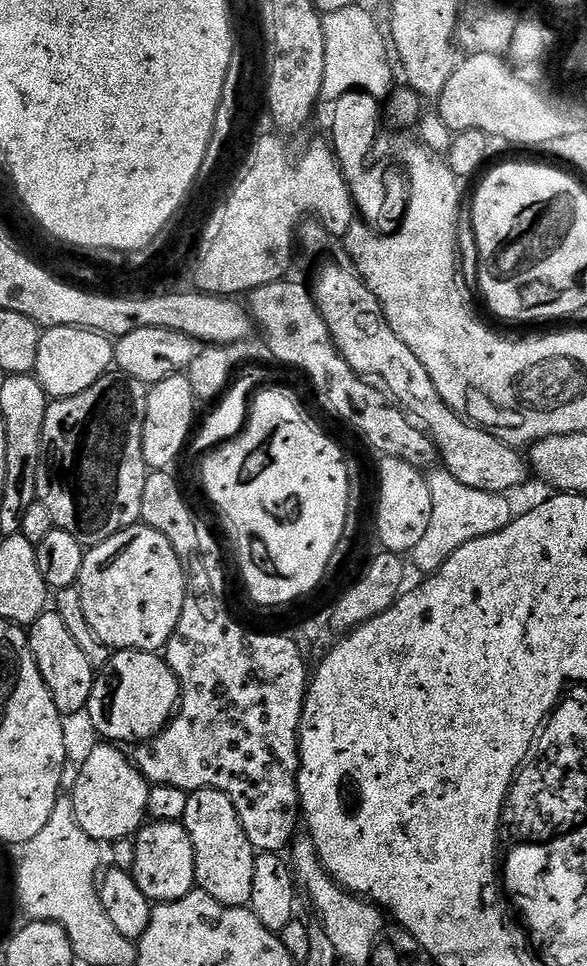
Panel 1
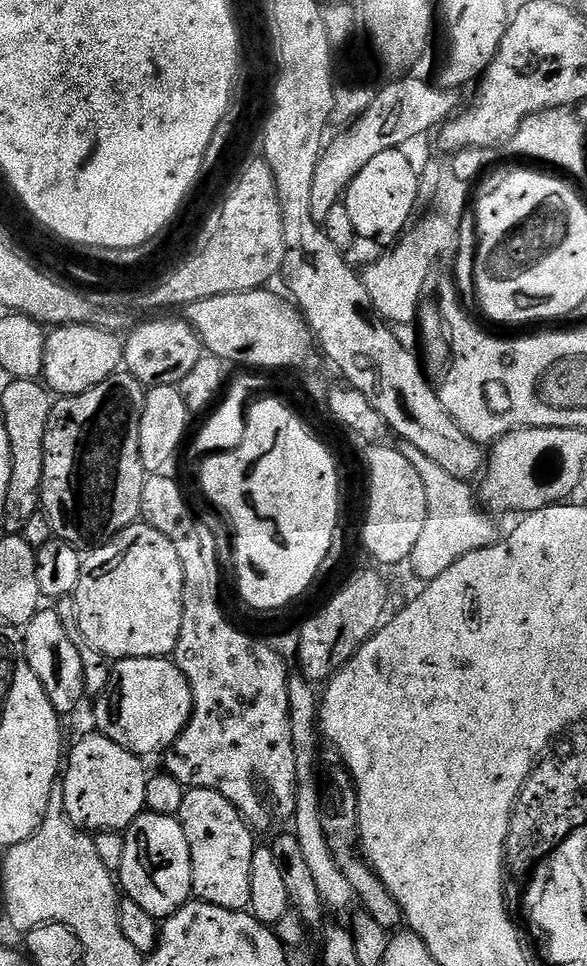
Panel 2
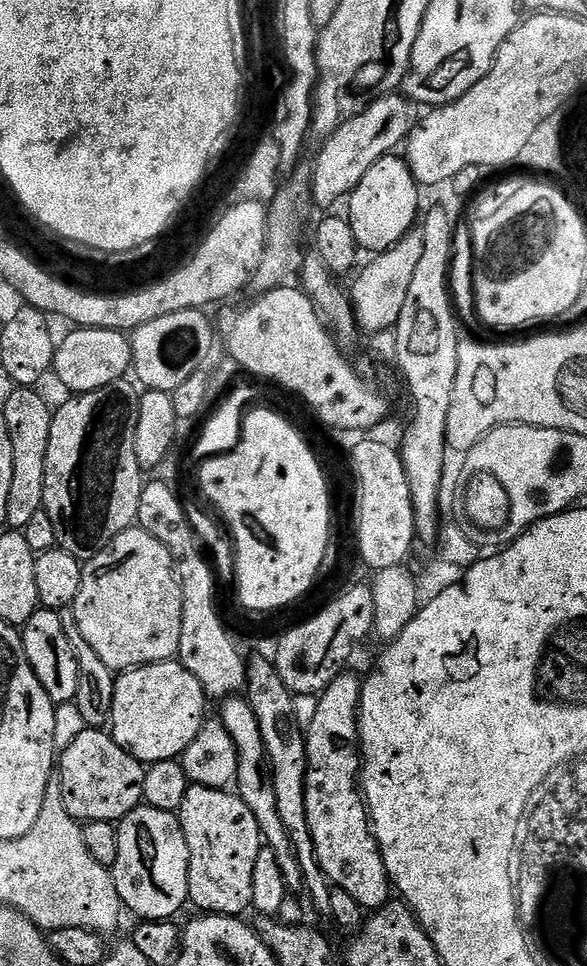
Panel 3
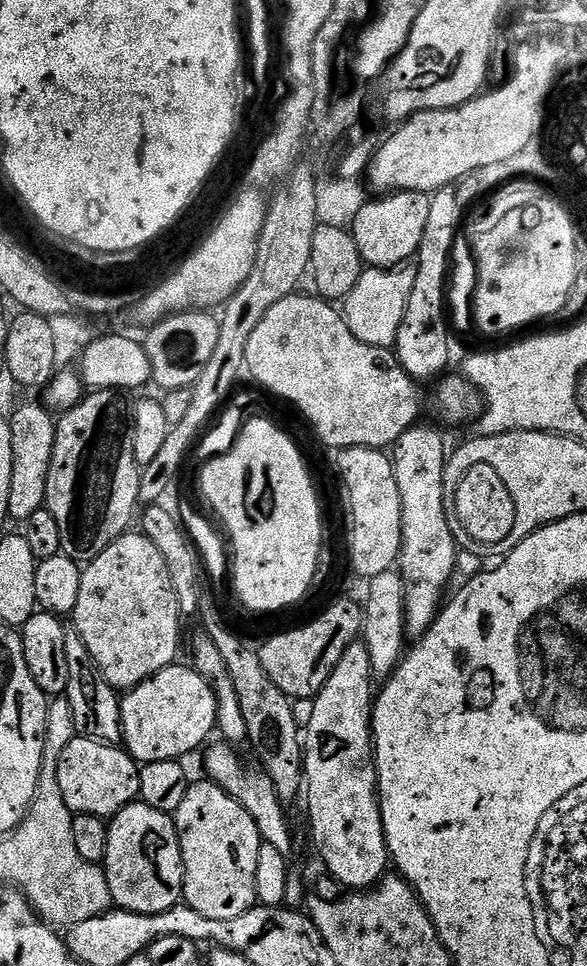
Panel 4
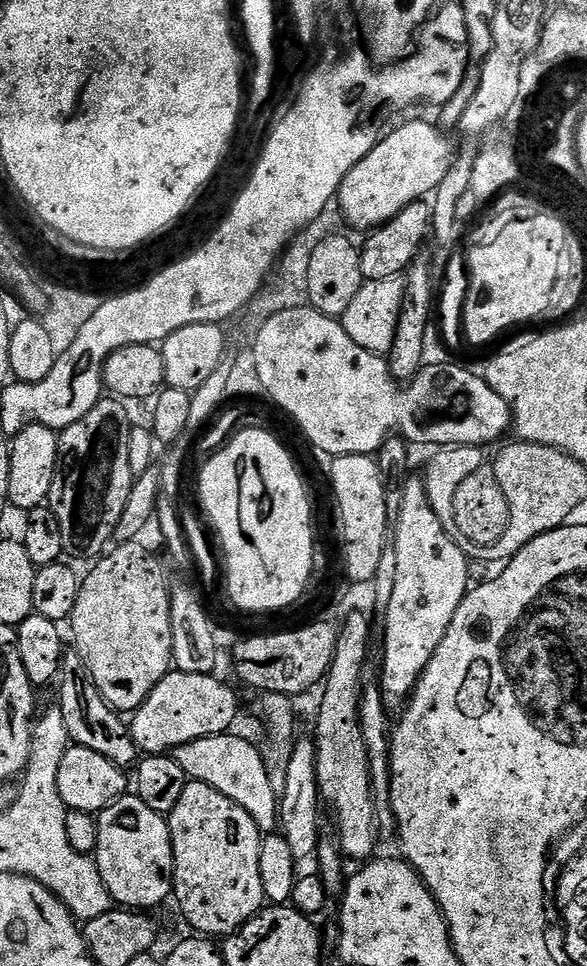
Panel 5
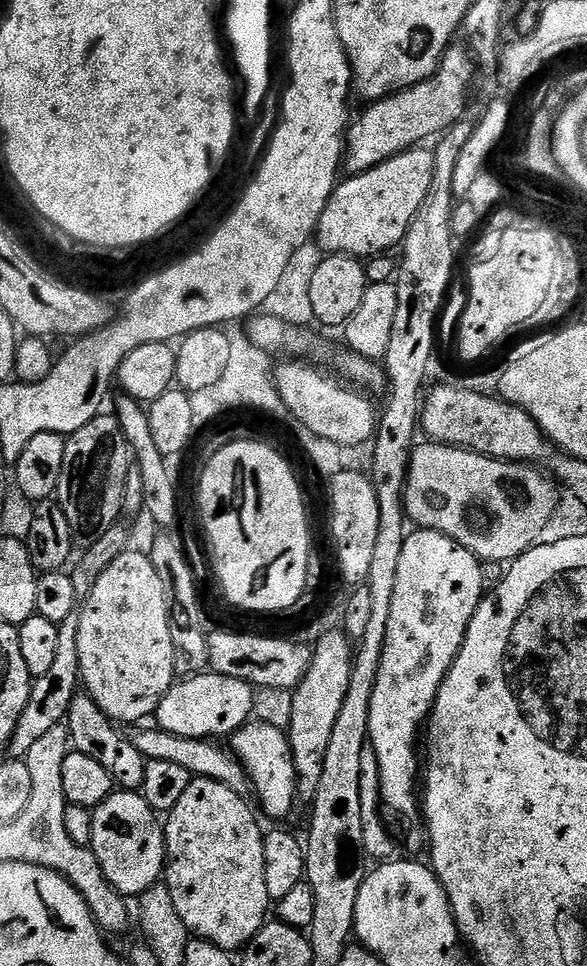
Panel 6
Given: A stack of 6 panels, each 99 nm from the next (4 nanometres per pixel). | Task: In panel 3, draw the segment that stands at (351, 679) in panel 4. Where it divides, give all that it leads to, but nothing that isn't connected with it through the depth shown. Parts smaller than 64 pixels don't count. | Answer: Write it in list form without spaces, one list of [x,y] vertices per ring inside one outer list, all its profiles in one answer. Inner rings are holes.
[[[345,670],[339,676],[334,678],[334,682],[330,682],[330,686],[325,688],[318,696],[318,710],[314,713],[314,718],[306,726],[305,754],[307,756],[308,770],[305,774],[305,806],[306,806],[306,822],[309,823],[310,837],[313,838],[314,850],[316,851],[317,862],[324,871],[325,878],[328,880],[332,888],[341,888],[346,890],[346,894],[351,894],[354,902],[358,902],[358,906],[362,906],[365,910],[375,910],[383,908],[385,904],[393,899],[394,889],[391,880],[388,879],[388,871],[384,865],[384,859],[380,853],[380,847],[376,841],[375,834],[372,833],[372,823],[368,821],[368,810],[364,806],[364,797],[360,787],[360,770],[362,767],[362,757],[360,754],[360,686],[361,677],[358,675],[351,676],[351,671]]]

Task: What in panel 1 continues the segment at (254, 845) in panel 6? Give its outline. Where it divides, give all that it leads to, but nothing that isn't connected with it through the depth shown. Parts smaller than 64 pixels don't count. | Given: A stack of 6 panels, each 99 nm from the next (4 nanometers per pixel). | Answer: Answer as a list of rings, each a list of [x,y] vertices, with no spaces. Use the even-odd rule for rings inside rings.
[[[203,788],[189,792],[182,823],[194,846],[196,888],[210,894],[214,902],[222,902],[222,906],[249,907],[254,894],[254,862],[258,853],[252,847],[250,838],[246,838],[246,830],[242,830],[234,802],[230,802],[222,790]]]

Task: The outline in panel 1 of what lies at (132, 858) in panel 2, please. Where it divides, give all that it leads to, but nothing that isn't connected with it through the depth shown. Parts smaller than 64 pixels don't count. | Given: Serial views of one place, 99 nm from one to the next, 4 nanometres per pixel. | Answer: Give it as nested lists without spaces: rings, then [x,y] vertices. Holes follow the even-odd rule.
[[[148,822],[136,833],[136,853],[131,873],[135,876],[142,894],[153,902],[165,904],[182,898],[196,888],[196,867],[194,866],[194,846],[190,834],[183,823]]]

